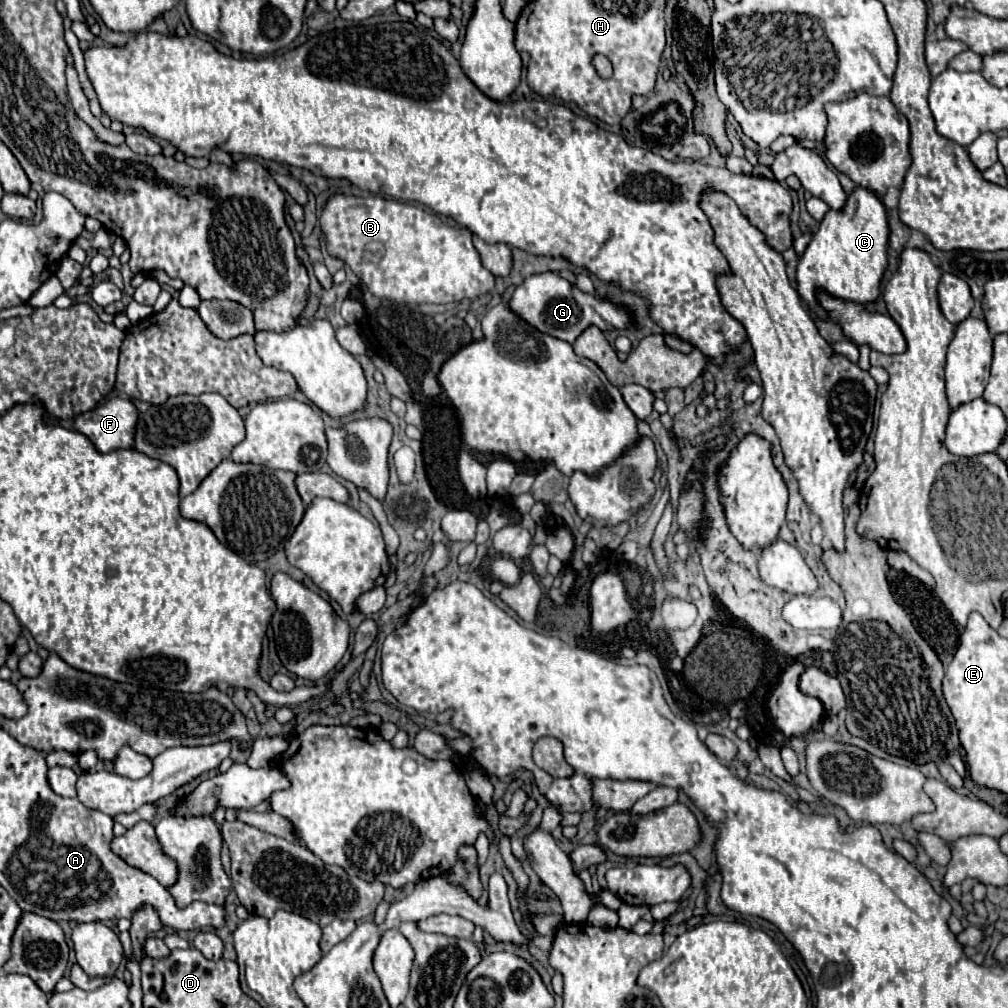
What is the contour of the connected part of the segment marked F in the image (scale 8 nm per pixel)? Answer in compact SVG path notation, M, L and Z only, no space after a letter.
M113 397L75 419L75 429L87 435L97 451L131 449L137 427L137 407L129 397Z

